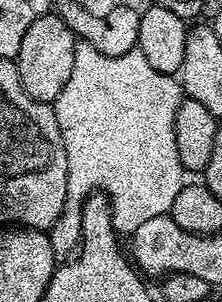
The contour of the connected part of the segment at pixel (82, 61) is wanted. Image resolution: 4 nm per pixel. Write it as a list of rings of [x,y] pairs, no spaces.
[[[79,42],[72,77],[68,77],[68,85],[64,85],[60,97],[52,104],[60,133],[64,137],[64,153],[68,157],[66,207],[48,232],[55,256],[69,256],[79,246],[82,237],[82,206],[86,198],[95,193],[110,199],[112,225],[122,237],[133,236],[134,231],[144,225],[144,221],[170,213],[172,201],[176,201],[176,193],[180,193],[184,185],[180,153],[176,153],[174,128],[176,109],[180,109],[183,98],[181,82],[175,76],[161,75],[152,69],[144,53],[137,49],[120,57],[108,57],[92,49],[92,45]]]

